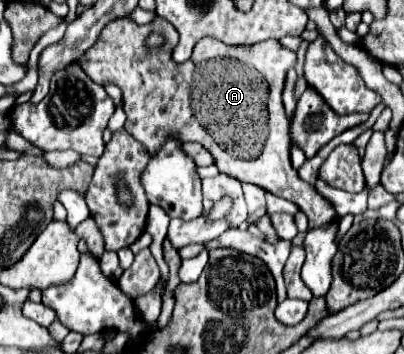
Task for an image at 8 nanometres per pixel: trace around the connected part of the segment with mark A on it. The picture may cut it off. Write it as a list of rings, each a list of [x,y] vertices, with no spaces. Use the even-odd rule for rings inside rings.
[[[160,16],[144,26],[118,18],[104,26],[96,44],[88,48],[84,56],[76,60],[76,64],[96,84],[116,84],[122,90],[122,108],[128,116],[124,128],[140,144],[144,144],[150,154],[162,146],[162,140],[166,140],[170,132],[174,132],[174,136],[178,136],[182,142],[200,142],[214,156],[214,164],[220,168],[220,172],[240,182],[262,186],[266,192],[298,204],[298,208],[308,216],[310,228],[318,228],[326,222],[330,224],[330,220],[336,216],[332,204],[324,200],[314,186],[300,180],[298,172],[290,164],[290,120],[282,104],[282,90],[288,68],[296,64],[296,52],[284,48],[278,40],[264,40],[252,46],[228,46],[220,40],[204,38],[196,44],[190,60],[174,64],[170,60],[172,36],[176,36],[174,26]],[[152,32],[164,36],[162,46],[150,48],[146,44],[146,38]]]

